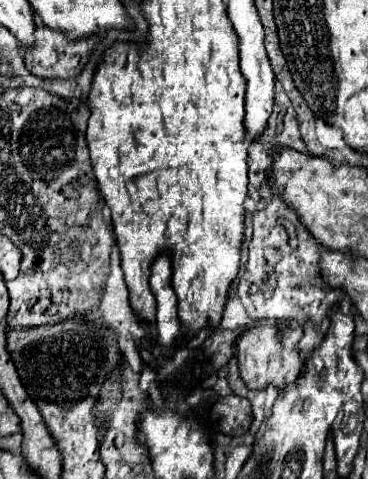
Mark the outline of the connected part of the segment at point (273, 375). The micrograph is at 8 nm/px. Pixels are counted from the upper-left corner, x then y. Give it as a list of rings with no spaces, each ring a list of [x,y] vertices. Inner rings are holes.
[[[253,325],[249,327],[239,339],[237,339],[237,365],[239,365],[239,375],[245,381],[249,389],[267,389],[269,385],[277,389],[285,389],[287,383],[295,383],[301,375],[301,363],[299,363],[299,353],[297,353],[297,341],[301,339],[303,329],[301,327],[281,327],[281,325]]]

